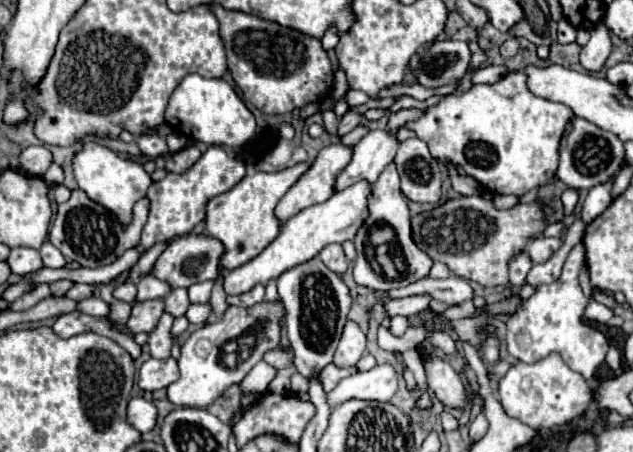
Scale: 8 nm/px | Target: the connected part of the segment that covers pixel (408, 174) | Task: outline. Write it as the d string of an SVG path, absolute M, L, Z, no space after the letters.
M420 138L404 140L398 148L394 164L400 174L400 188L408 200L422 204L438 204L442 190L440 164L428 152Z

